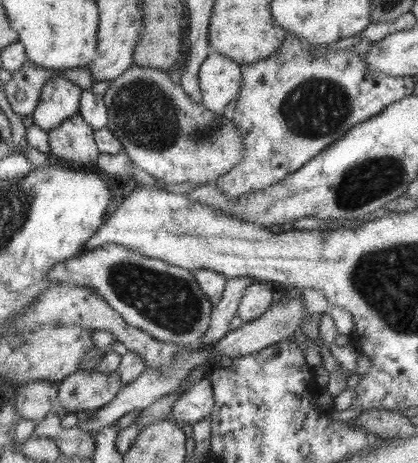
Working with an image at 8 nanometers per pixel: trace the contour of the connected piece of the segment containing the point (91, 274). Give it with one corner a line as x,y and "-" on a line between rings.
116,244
101,245
60,261
53,265
46,277
52,283
92,287
129,325
165,343
189,345
197,350
211,321
214,305
196,282
194,270
142,256

